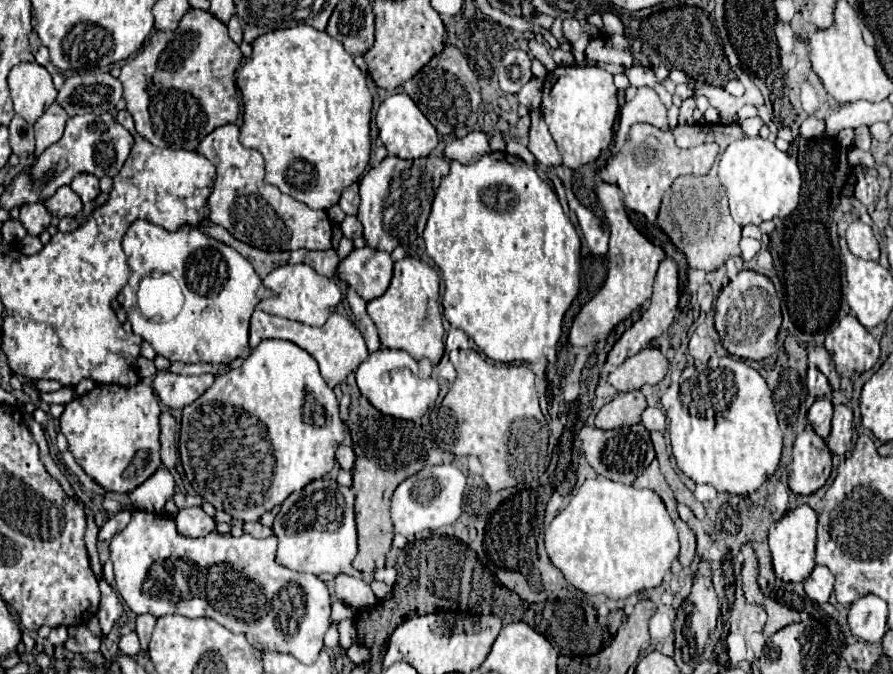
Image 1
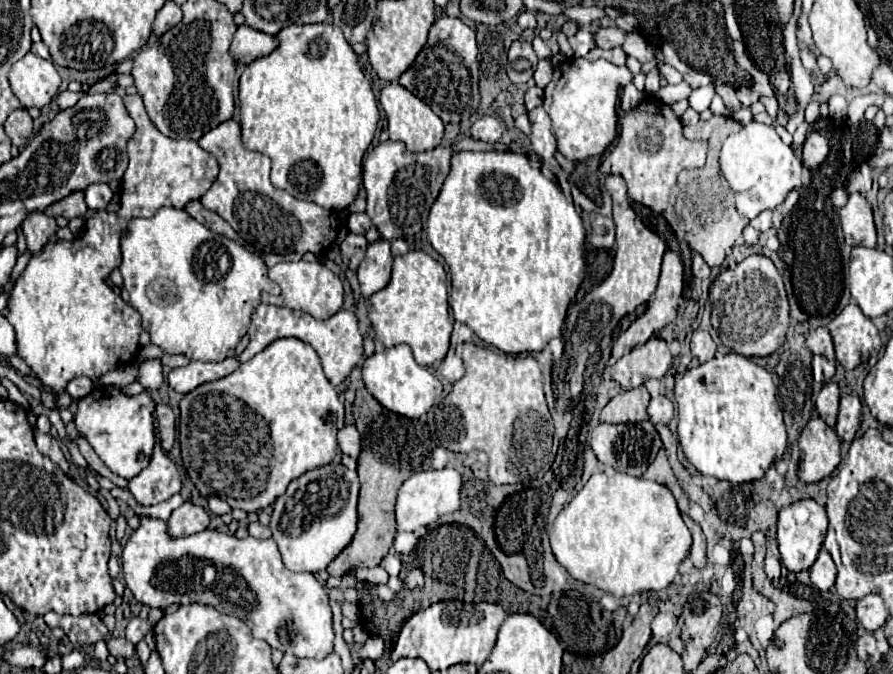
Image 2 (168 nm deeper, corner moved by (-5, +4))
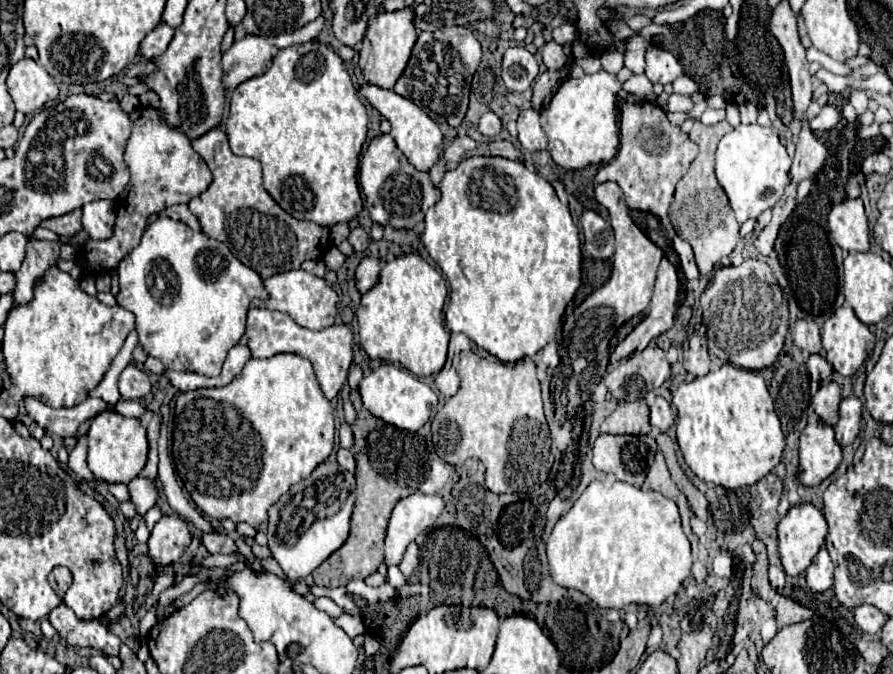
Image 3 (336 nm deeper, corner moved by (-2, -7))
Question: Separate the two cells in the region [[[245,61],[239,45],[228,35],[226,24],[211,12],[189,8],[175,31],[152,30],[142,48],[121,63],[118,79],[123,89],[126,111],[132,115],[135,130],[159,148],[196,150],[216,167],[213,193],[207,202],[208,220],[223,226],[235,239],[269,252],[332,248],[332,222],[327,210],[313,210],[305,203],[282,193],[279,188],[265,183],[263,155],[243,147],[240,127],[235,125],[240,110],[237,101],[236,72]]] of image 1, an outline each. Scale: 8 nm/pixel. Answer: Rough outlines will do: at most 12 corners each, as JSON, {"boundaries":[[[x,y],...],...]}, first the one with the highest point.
{"boundaries":[[[189,8],[118,79],[135,130],[196,150],[240,110],[245,61]],[[240,127],[196,152],[216,167],[208,220],[269,252],[332,248],[327,210],[265,183]]]}

